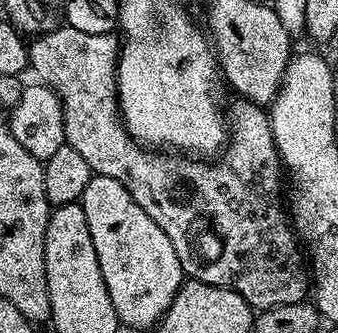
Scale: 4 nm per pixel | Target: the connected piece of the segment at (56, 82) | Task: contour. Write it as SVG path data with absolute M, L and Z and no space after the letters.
M63 23L52 31L35 36L28 48L29 68L32 73L34 69L38 76L35 78L47 85L62 104L66 144L87 161L91 174L124 183L128 195L132 195L132 199L144 207L144 215L148 215L148 219L152 219L152 223L156 223L156 227L168 235L176 251L176 259L180 259L182 272L189 280L236 291L255 311L307 300L312 281L300 242L284 208L282 160L278 157L270 118L263 106L254 105L247 99L236 100L230 113L228 109L228 144L221 154L222 161L209 165L206 159L155 151L138 144L131 137L118 111L120 41L114 33L88 35Z

